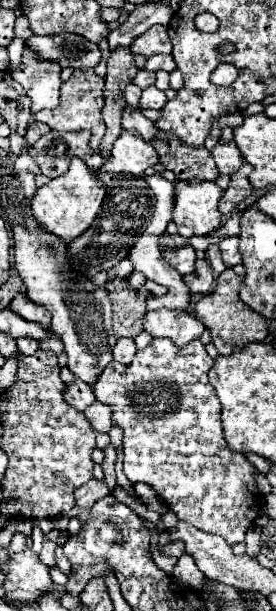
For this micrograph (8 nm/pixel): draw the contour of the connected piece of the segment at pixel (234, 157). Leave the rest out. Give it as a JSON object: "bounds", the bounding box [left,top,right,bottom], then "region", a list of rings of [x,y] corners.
{"bounds":[212,142,244,174],"region":[[[218,142],[212,150],[212,156],[216,160],[216,166],[222,174],[234,174],[236,170],[240,170],[240,166],[244,164],[244,158],[238,150],[238,146],[234,142]]]}

